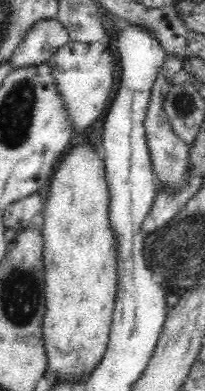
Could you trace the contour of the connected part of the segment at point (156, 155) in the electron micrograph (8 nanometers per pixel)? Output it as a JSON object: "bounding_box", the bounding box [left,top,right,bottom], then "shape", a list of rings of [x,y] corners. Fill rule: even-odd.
{"bounding_box":[144,54,189,188],"shape":[[[173,54],[167,57],[162,71],[158,73],[157,81],[152,87],[151,99],[144,119],[145,136],[156,181],[162,182],[164,186],[170,186],[170,188],[181,186],[188,179],[187,175],[189,173],[187,171],[188,145],[174,133],[162,109],[163,101],[166,99],[169,89],[173,86],[172,79],[183,68],[183,65],[184,63],[182,63],[180,56],[174,56]]]}

